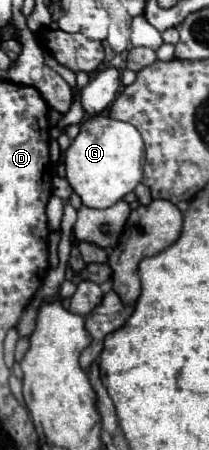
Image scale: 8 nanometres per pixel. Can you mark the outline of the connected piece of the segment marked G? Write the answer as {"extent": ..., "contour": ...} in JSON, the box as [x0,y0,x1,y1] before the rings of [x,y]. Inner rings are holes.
{"extent":[64,116,144,208],"contour":[[[92,116],[80,124],[80,134],[64,152],[66,178],[72,190],[88,208],[110,208],[126,194],[130,194],[142,180],[144,142],[140,132],[120,120],[108,116]]]}

